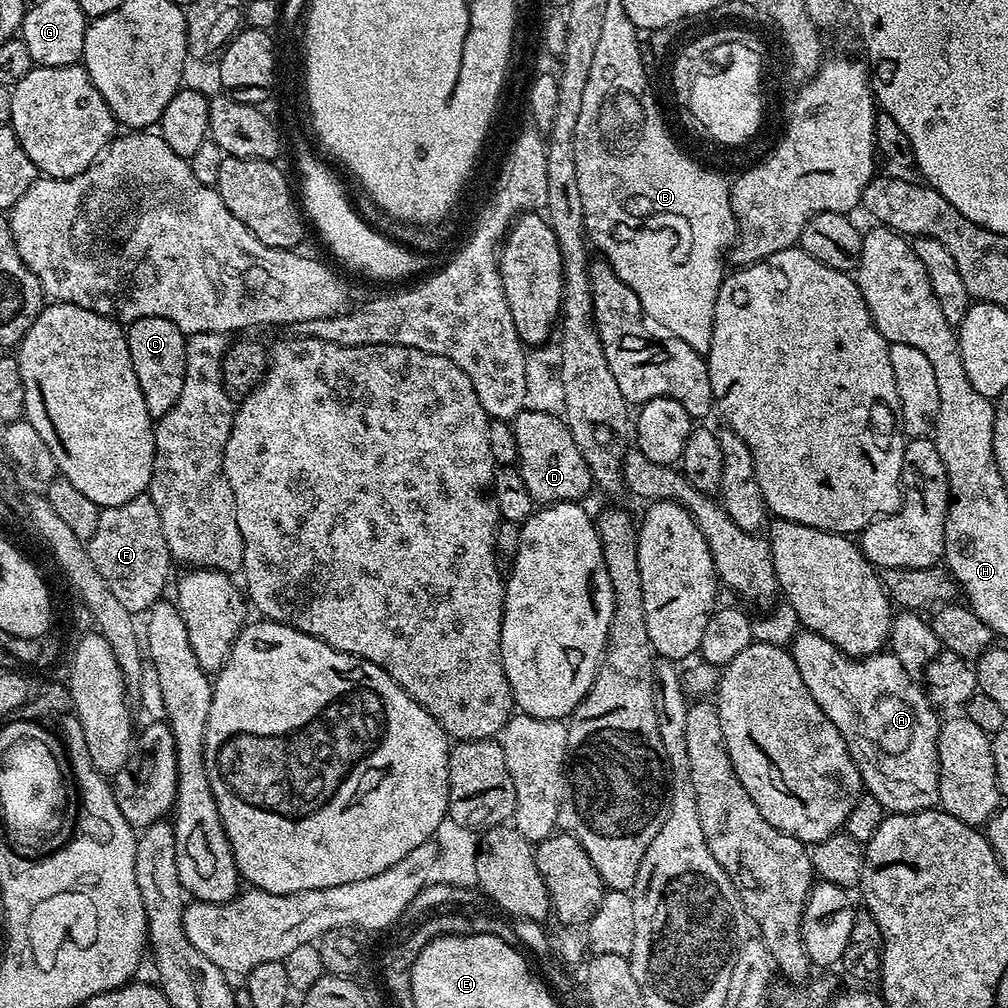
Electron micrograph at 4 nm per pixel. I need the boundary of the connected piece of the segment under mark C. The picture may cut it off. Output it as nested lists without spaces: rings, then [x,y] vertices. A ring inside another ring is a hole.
[[[138,318],[126,328],[130,346],[130,362],[134,362],[134,374],[138,374],[138,386],[142,386],[142,398],[146,398],[146,410],[159,418],[165,416],[178,402],[184,381],[184,345],[186,333],[178,330],[174,322],[166,318]]]

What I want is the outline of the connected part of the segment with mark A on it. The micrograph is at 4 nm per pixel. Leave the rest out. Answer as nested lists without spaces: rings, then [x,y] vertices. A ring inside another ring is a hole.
[[[807,630],[797,631],[791,640],[790,651],[814,702],[822,706],[826,718],[830,718],[842,734],[852,761],[858,766],[860,782],[867,795],[878,798],[880,805],[892,814],[935,809],[940,802],[936,735],[942,720],[936,717],[937,709],[930,703],[925,689],[920,684],[919,688],[913,676],[902,670],[902,662],[888,650],[881,650],[875,656],[848,656],[826,638]]]

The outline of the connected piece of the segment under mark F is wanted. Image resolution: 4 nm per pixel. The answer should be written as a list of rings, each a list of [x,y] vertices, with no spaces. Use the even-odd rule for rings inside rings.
[[[147,493],[122,506],[101,509],[98,530],[87,546],[98,574],[105,579],[114,598],[132,615],[145,613],[163,597],[174,561],[166,546],[158,508]]]

